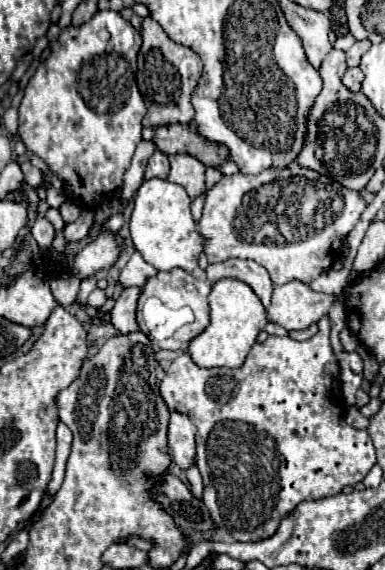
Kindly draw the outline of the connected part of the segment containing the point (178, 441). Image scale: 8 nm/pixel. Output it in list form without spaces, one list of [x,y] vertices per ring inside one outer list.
[[[172,412],[170,424],[168,424],[168,444],[172,450],[174,462],[182,470],[194,464],[194,454],[196,454],[194,434],[196,434],[196,426],[192,424],[192,420],[180,412]]]

